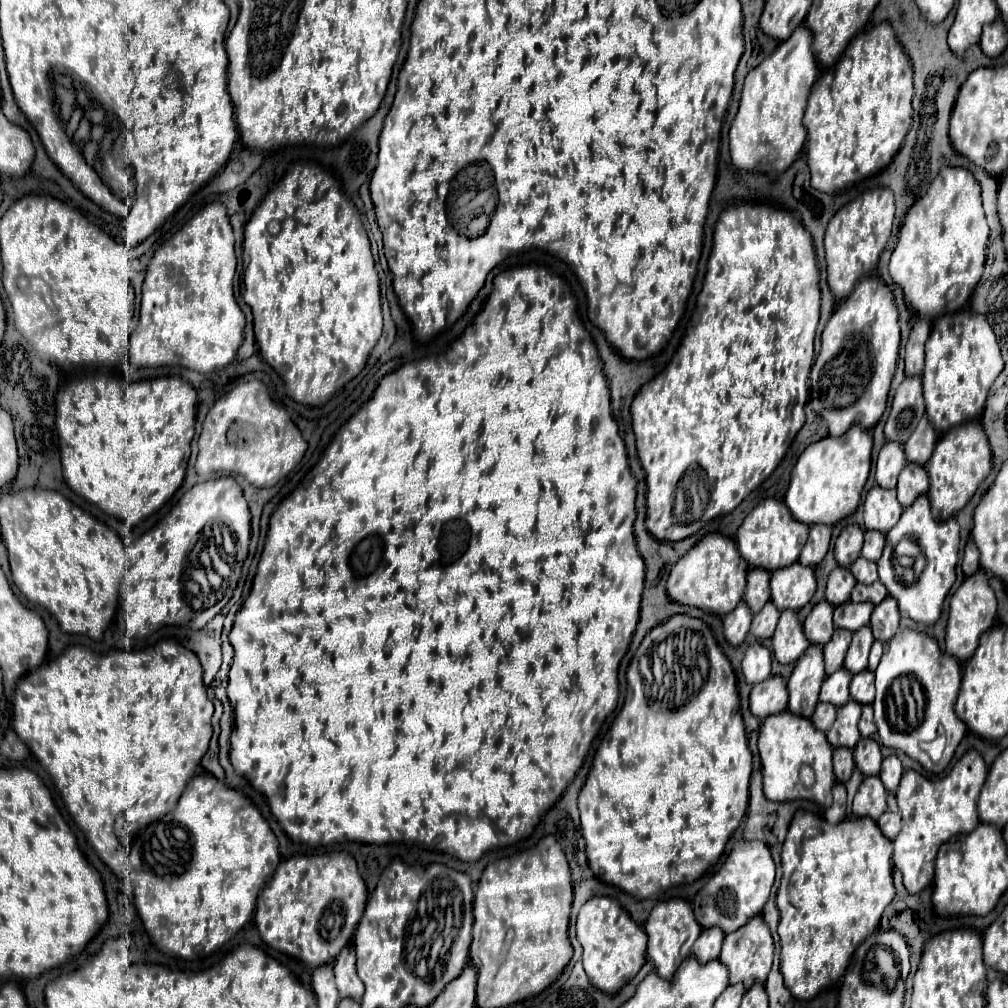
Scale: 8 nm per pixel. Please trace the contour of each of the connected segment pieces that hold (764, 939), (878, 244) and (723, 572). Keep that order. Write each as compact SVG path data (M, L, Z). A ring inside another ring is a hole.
M753 916L747 924L725 936L723 950L719 960L729 968L729 984L743 982L745 988L751 988L753 982L763 982L773 962L773 938L761 916Z
M879 188L875 192L865 194L847 206L843 206L829 222L825 232L825 258L827 258L827 280L837 296L837 300L845 300L859 278L871 274L879 262L879 256L889 240L891 226L895 216L895 198L889 188Z
M711 532L679 558L667 580L667 594L687 606L697 606L715 614L727 614L743 598L747 562L739 556L735 542L721 532Z

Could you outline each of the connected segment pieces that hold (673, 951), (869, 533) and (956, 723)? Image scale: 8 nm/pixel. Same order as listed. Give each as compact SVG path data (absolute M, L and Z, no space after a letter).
M671 898L667 902L657 904L647 922L645 922L645 932L649 936L647 942L647 956L651 958L655 972L663 980L671 980L679 968L679 964L691 954L691 946L699 936L699 924L695 924L695 916L691 912L691 906L683 898Z
M865 530L865 542L861 556L867 556L867 560L879 560L885 544L885 534L877 530Z
M901 628L885 644L875 676L877 696L873 710L881 742L905 752L929 772L943 772L967 730L955 712L955 692L959 690L961 676L959 660L941 652L933 636Z

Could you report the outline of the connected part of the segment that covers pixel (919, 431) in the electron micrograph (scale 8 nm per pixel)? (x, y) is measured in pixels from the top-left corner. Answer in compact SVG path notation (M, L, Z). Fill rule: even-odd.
M923 416L919 420L915 432L905 442L905 456L907 456L907 460L925 464L929 460L933 448L935 448L935 440L937 440L937 430L931 426L927 416Z

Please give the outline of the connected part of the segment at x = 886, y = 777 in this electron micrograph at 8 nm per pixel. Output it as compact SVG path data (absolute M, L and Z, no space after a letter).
M889 756L881 762L881 772L879 772L879 778L885 786L887 792L895 792L897 786L899 786L899 780L901 780L901 774L903 774L903 766L901 766L901 760L899 756Z

